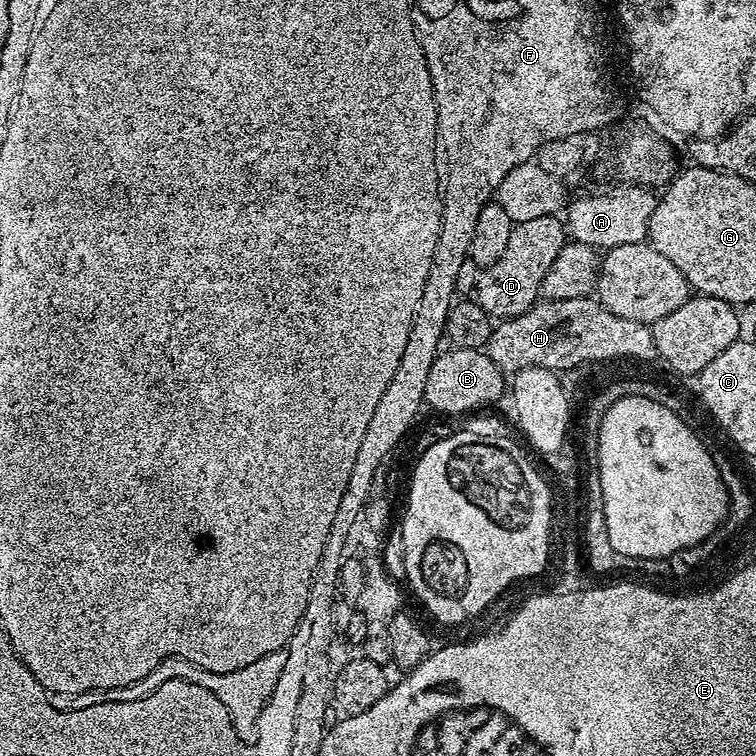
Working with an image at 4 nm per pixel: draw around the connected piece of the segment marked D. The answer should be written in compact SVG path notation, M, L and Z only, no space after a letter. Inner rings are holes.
M543 216L515 225L510 242L506 242L506 250L502 250L502 258L479 273L474 300L492 318L508 320L530 310L537 303L542 278L546 278L546 270L550 270L566 243L565 225L558 221L556 216Z

